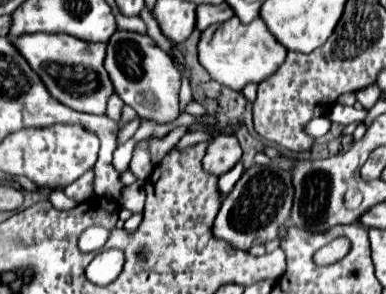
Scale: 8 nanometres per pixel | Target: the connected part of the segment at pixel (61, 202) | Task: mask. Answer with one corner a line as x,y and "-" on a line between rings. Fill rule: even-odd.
52,190
50,197
50,203
58,210
68,210
78,205
78,202
68,198
64,192
58,190

